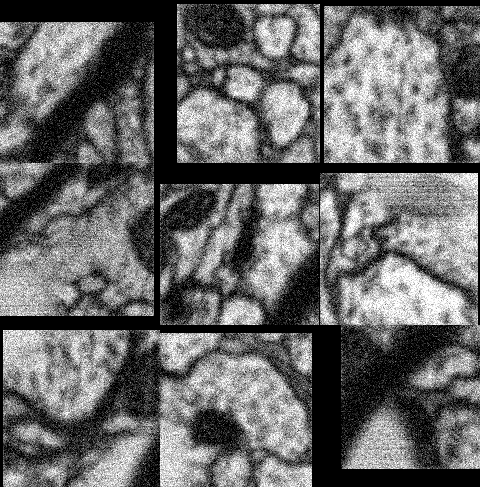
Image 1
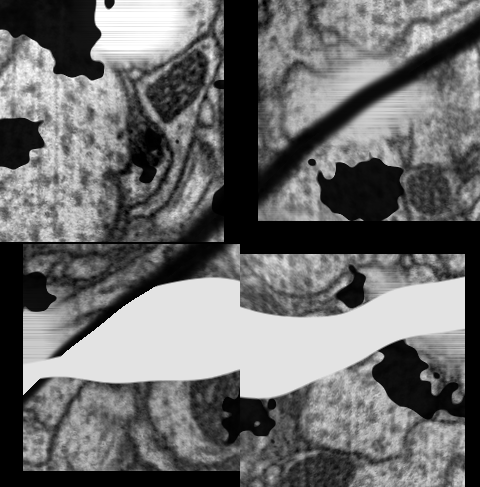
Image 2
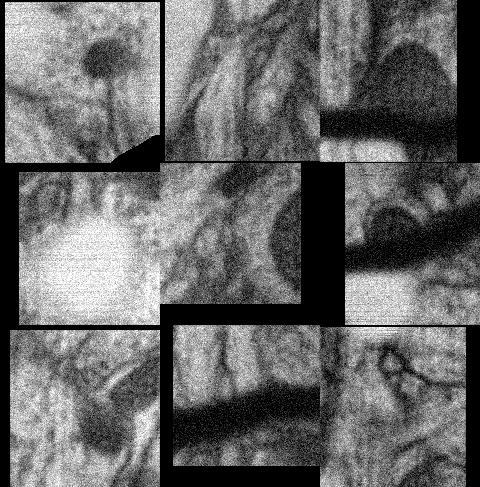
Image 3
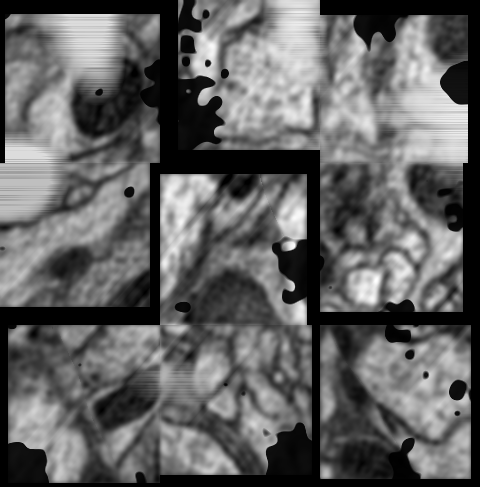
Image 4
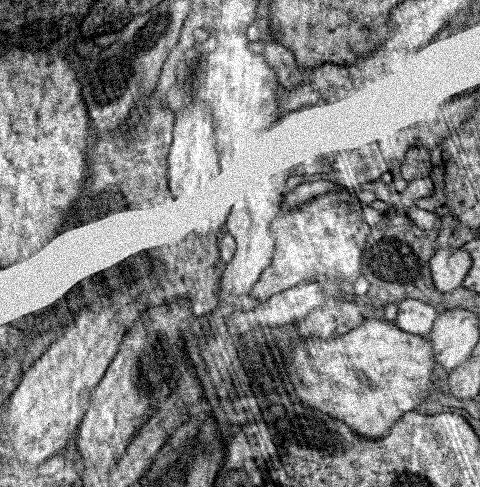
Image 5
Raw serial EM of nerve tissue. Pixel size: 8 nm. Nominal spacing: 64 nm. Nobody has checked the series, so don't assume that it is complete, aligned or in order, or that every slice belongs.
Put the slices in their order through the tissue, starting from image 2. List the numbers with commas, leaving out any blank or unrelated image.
2, 4, 3, 1, 5

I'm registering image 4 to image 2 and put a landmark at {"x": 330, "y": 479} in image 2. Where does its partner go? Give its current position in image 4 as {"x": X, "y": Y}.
{"x": 381, "y": 469}

